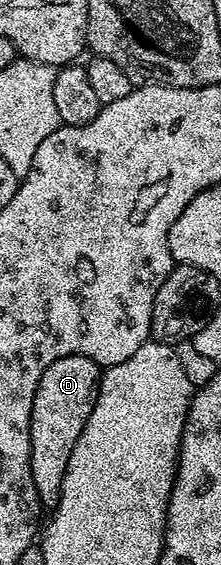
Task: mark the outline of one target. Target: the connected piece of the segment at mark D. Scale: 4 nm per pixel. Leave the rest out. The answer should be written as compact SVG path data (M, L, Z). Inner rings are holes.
M68 356L51 362L51 366L43 370L43 378L39 378L35 402L31 406L31 478L35 478L35 490L46 509L52 510L57 506L63 474L67 470L67 462L71 462L71 450L75 450L79 434L83 434L83 426L87 426L87 418L91 418L91 410L95 406L101 373L102 369L91 358Z

